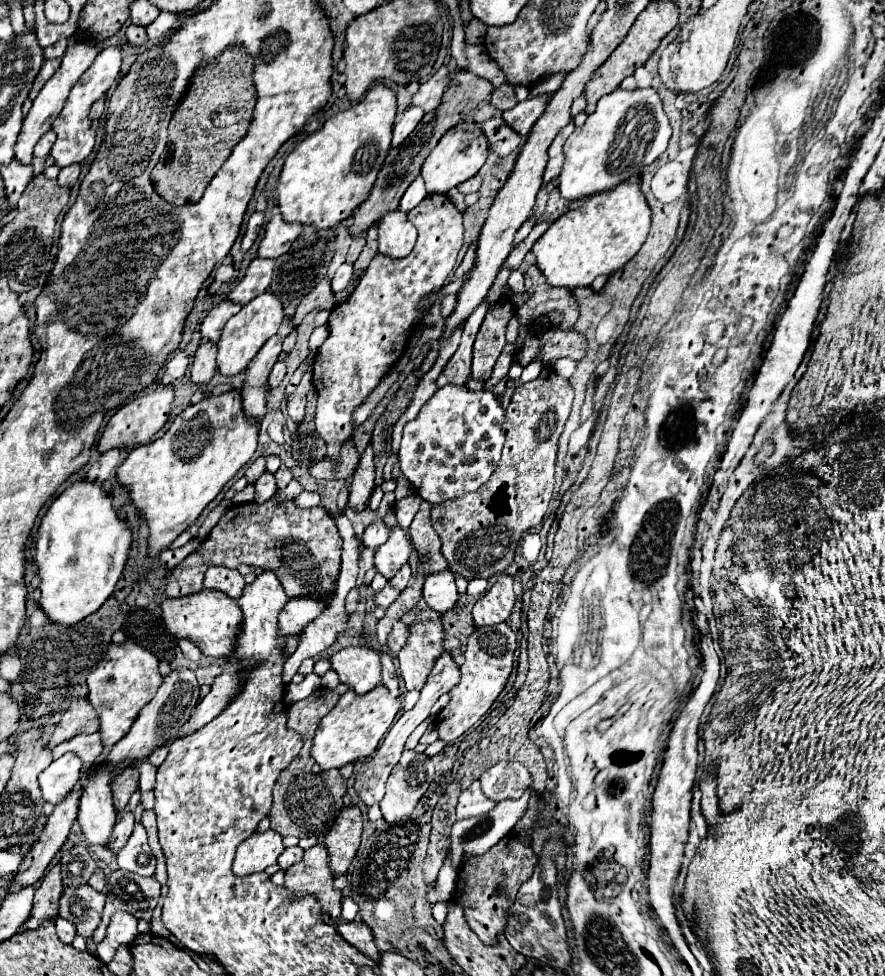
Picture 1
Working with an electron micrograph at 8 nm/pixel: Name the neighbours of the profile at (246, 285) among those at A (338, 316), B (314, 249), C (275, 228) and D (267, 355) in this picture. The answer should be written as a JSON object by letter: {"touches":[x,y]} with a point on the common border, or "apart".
{"A":"apart","B":{"touches":[272,273]},"C":{"touches":[265,258]},"D":"apart"}

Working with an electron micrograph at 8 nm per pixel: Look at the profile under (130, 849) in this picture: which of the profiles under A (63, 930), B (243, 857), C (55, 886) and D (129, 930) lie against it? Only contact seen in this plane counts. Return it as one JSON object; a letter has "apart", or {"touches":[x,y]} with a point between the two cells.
{"A":"apart","B":"apart","C":"apart","D":"apart"}

